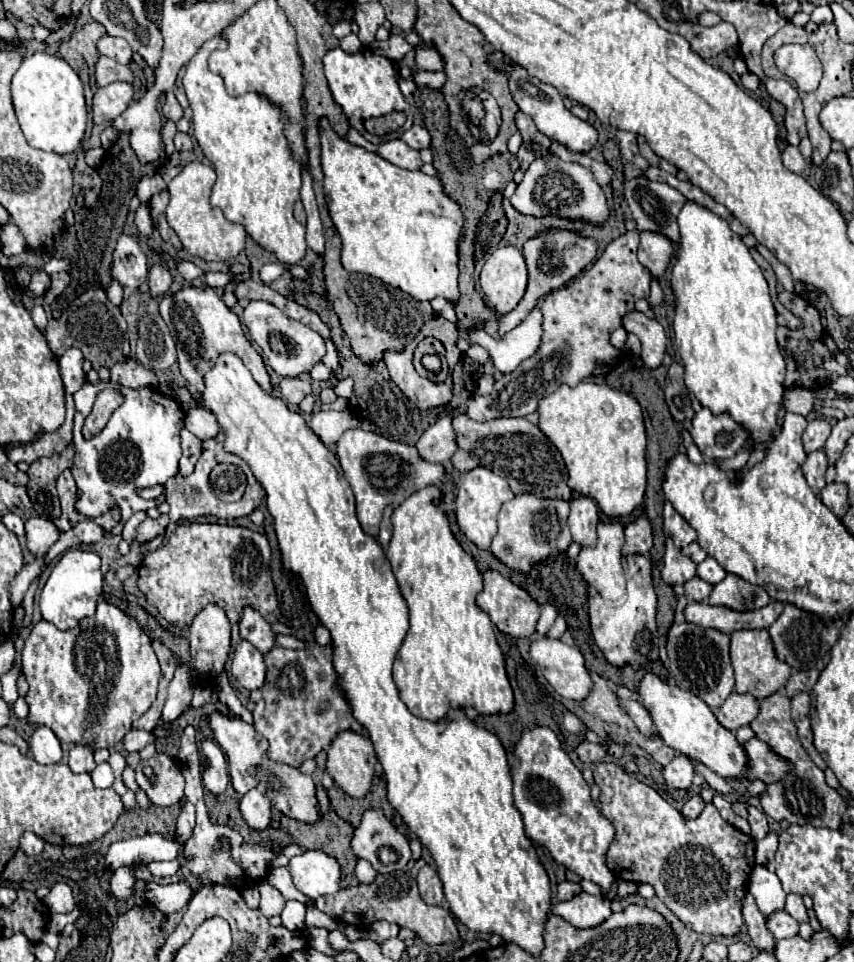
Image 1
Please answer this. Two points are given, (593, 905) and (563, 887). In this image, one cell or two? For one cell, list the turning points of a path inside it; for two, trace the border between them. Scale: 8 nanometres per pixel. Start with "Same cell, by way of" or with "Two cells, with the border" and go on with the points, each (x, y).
Two cells, with the border (560, 902), (572, 900), (572, 898), (575, 898), (578, 894), (580, 894), (580, 892), (583, 891)

